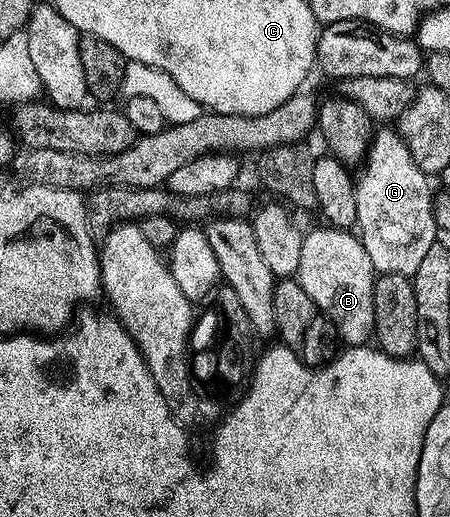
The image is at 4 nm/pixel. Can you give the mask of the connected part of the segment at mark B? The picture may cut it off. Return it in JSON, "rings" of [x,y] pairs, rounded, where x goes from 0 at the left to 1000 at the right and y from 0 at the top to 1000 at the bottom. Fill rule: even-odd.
{"rings":[[[738,437],[711,439],[680,447],[669,458],[673,485],[664,489],[664,522],[656,540],[682,569],[682,576],[691,576],[691,584],[700,584],[704,598],[740,627],[751,652],[769,667],[818,667],[833,631],[833,528],[824,499],[816,499],[816,484],[807,484],[800,462],[782,447]]]}

